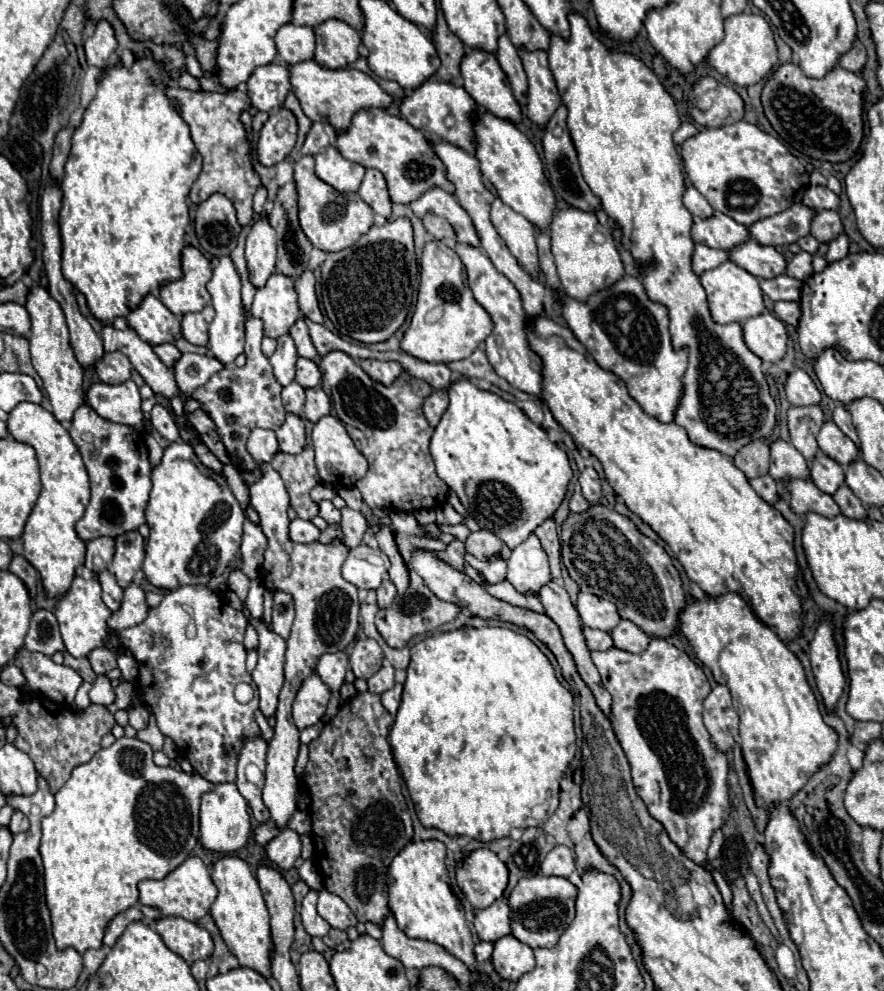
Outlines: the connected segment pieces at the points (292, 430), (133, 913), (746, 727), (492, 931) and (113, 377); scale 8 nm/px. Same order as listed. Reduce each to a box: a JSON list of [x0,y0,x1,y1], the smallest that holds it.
[[276,414,306,454],[104,906,142,946],[680,592,838,806],[474,898,510,942],[94,352,130,384]]

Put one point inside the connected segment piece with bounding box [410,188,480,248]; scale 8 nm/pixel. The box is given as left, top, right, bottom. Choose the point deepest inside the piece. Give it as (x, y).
(435, 201)

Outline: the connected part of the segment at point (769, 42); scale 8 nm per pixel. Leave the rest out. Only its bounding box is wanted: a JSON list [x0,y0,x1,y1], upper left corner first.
[708,14,778,86]

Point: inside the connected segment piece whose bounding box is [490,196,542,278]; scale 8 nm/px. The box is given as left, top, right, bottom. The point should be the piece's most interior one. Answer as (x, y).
(518, 233)

